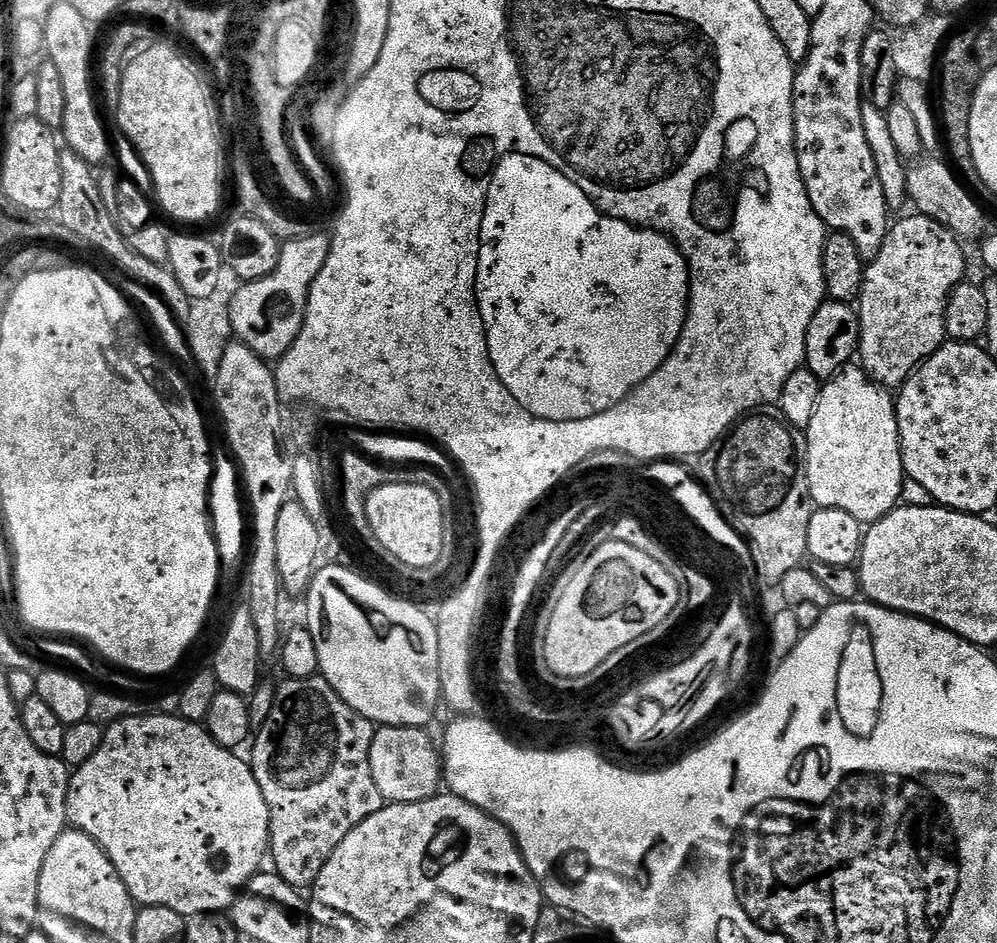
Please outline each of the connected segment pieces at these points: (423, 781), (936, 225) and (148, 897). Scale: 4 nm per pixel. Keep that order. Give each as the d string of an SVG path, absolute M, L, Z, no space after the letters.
M377 727L370 746L370 770L385 801L394 804L422 802L442 788L442 756L424 728Z
M911 214L905 220L900 220L889 227L886 234L886 242L882 242L882 250L870 261L867 261L864 270L864 285L861 288L861 294L858 299L858 311L860 314L860 346L858 349L858 360L862 365L868 377L875 380L877 384L889 389L899 389L900 385L924 363L928 357L932 356L946 342L944 335L944 315L946 314L946 302L954 289L962 283L965 283L964 276L964 252L960 249L961 241L947 228L943 228L937 220L931 220L928 216Z
M145 714L142 716L125 716L124 719L107 725L102 746L98 746L98 754L90 758L82 767L71 773L68 781L68 797L66 810L68 824L75 831L84 832L110 858L114 870L118 870L118 878L126 886L126 890L137 905L166 906L166 910L174 910L185 918L189 916L207 916L220 914L231 909L238 893L244 885L261 871L263 862L269 855L268 835L270 834L270 810L266 806L266 798L262 798L262 786L258 786L258 778L254 778L252 765L244 760L233 749L224 748L208 733L203 723L195 720L183 720L178 714Z

